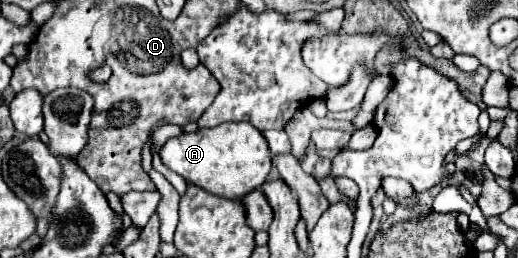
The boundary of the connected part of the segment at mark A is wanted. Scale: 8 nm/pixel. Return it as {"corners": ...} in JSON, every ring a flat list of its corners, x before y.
{"corners":[[228,122,216,128,174,136,160,148,160,158,164,166,180,174,186,182,224,198,242,198,260,188,272,168,268,142,262,132,246,122]]}

